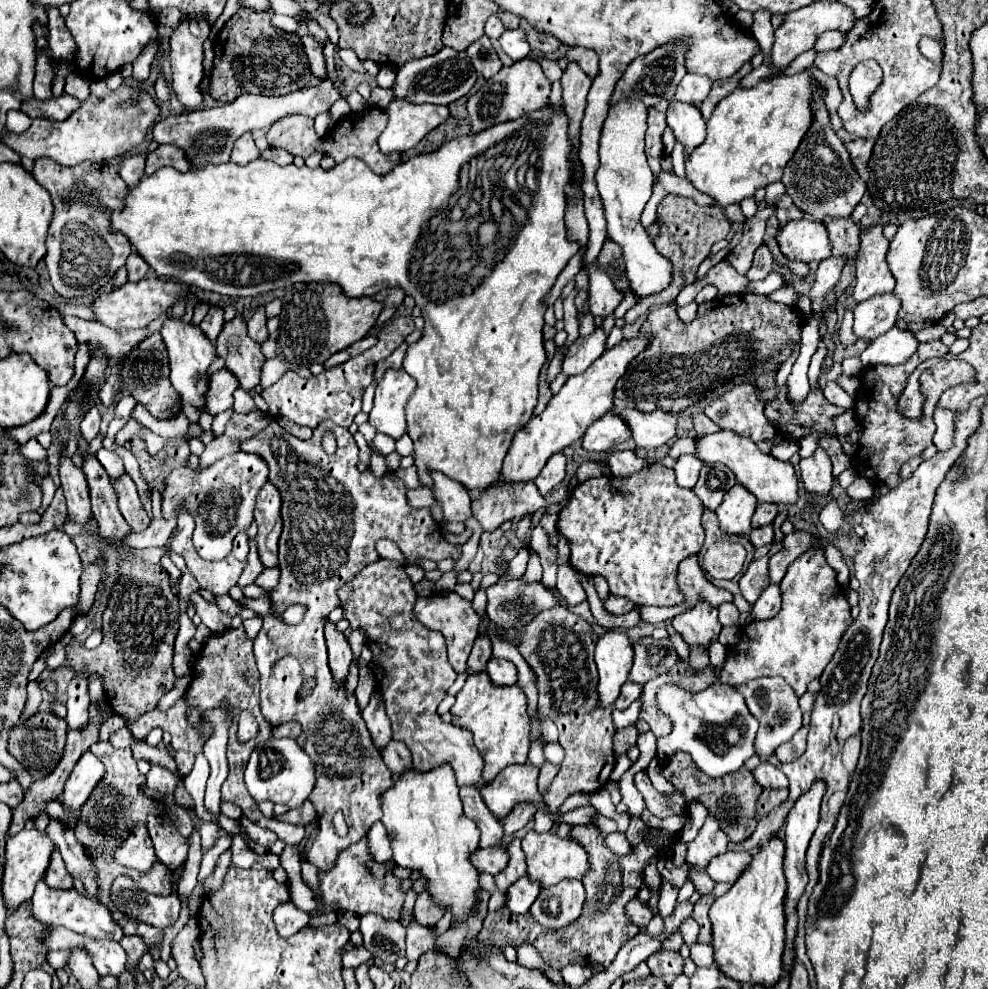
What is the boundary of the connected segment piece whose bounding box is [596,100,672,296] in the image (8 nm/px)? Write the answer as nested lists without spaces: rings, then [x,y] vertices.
[[[622,100],[610,106],[608,118],[602,128],[600,138],[600,168],[596,172],[598,190],[604,204],[604,214],[608,222],[608,236],[622,246],[626,260],[626,276],[630,288],[636,296],[648,296],[664,290],[672,280],[672,264],[662,258],[652,240],[648,238],[640,216],[652,196],[654,176],[650,172],[646,154],[644,154],[644,132],[648,120],[648,106],[642,100]]]

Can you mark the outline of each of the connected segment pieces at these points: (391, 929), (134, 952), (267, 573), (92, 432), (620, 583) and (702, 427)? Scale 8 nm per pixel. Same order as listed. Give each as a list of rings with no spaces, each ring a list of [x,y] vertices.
[[[366,914],[360,918],[360,932],[364,936],[364,948],[372,952],[378,962],[394,964],[400,956],[406,956],[404,938],[406,928],[400,920],[386,920],[378,914]]]
[[[124,936],[124,940],[120,942],[122,944],[122,948],[126,950],[126,954],[128,954],[128,968],[132,968],[134,964],[136,964],[136,960],[144,954],[144,952],[150,952],[150,950],[156,950],[156,946],[148,946],[146,942],[144,942],[144,938],[142,936]]]
[[[266,568],[262,576],[258,576],[256,584],[266,590],[274,590],[274,586],[278,586],[278,576],[280,576],[280,568]]]
[[[90,410],[86,416],[84,416],[84,420],[82,420],[82,424],[80,424],[80,432],[82,432],[82,436],[86,438],[86,442],[90,442],[96,434],[98,434],[98,430],[100,430],[100,412],[98,410]]]
[[[654,464],[650,466],[648,470],[640,472],[640,474],[634,474],[630,478],[606,478],[606,476],[600,476],[600,478],[592,478],[592,480],[586,480],[582,484],[578,484],[572,492],[572,498],[570,502],[566,504],[566,508],[560,512],[560,520],[558,520],[558,530],[570,540],[570,564],[578,570],[578,572],[584,572],[584,574],[602,574],[610,586],[610,594],[614,596],[624,596],[628,600],[632,600],[636,606],[672,606],[672,604],[678,604],[682,600],[680,592],[678,592],[678,586],[676,586],[676,568],[678,568],[678,562],[694,552],[698,552],[704,544],[704,528],[700,524],[700,518],[702,518],[702,502],[698,500],[698,496],[694,496],[692,490],[686,490],[686,488],[680,488],[674,480],[674,472],[662,464]]]
[[[700,404],[692,408],[692,420],[694,420],[694,429],[699,435],[707,435],[720,431],[720,427],[712,420],[706,417],[706,414],[700,410]]]

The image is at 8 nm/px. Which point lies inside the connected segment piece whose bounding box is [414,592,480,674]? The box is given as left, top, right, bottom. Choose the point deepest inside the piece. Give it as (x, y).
(454, 616)

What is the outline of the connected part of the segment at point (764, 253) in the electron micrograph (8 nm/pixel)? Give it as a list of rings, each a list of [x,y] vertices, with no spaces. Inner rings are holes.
[[[762,244],[762,246],[756,250],[756,254],[754,254],[754,264],[752,264],[752,268],[748,270],[746,276],[748,276],[750,280],[764,280],[764,278],[772,272],[772,266],[774,266],[774,258],[772,258],[768,246]]]

